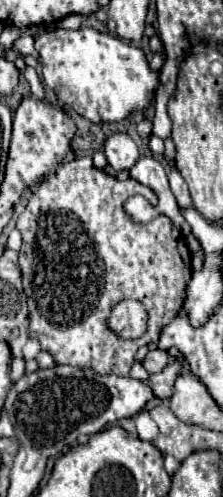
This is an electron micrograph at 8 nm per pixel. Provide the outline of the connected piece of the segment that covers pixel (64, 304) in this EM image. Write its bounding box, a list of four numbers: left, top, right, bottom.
[16,157,192,377]

